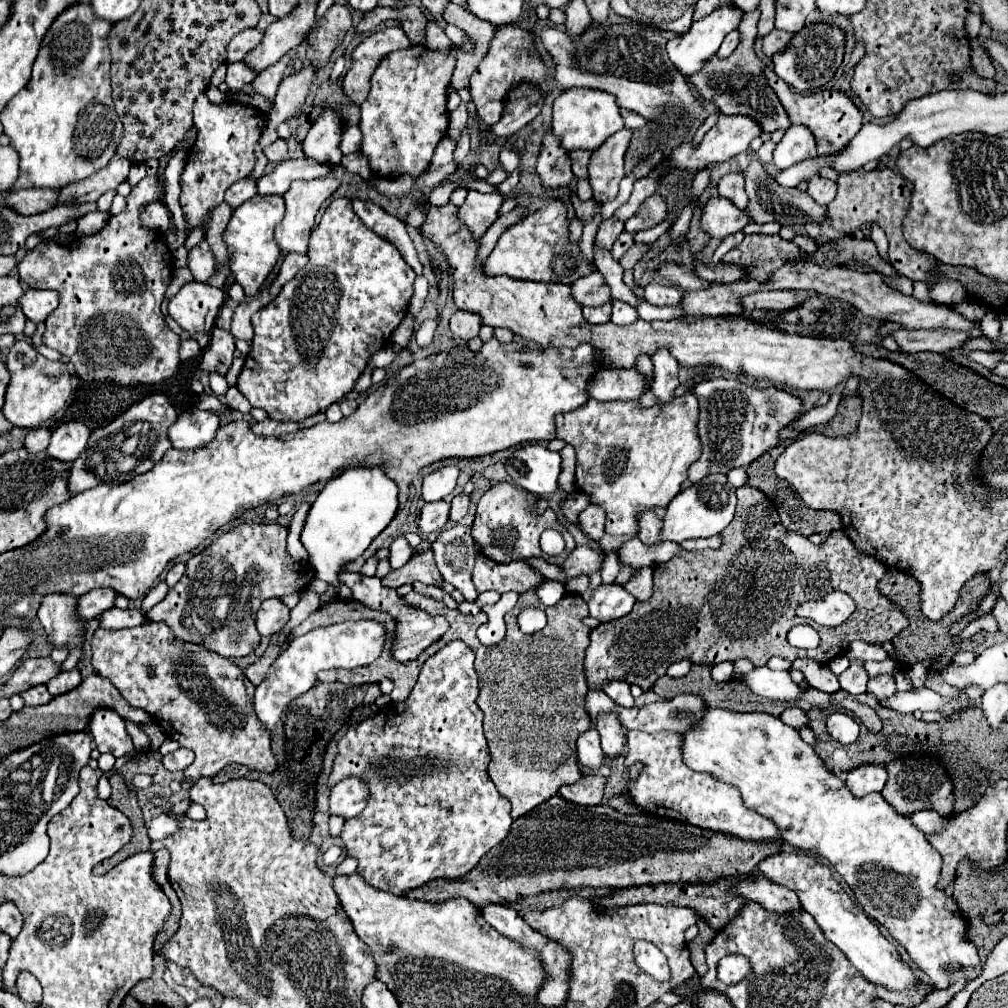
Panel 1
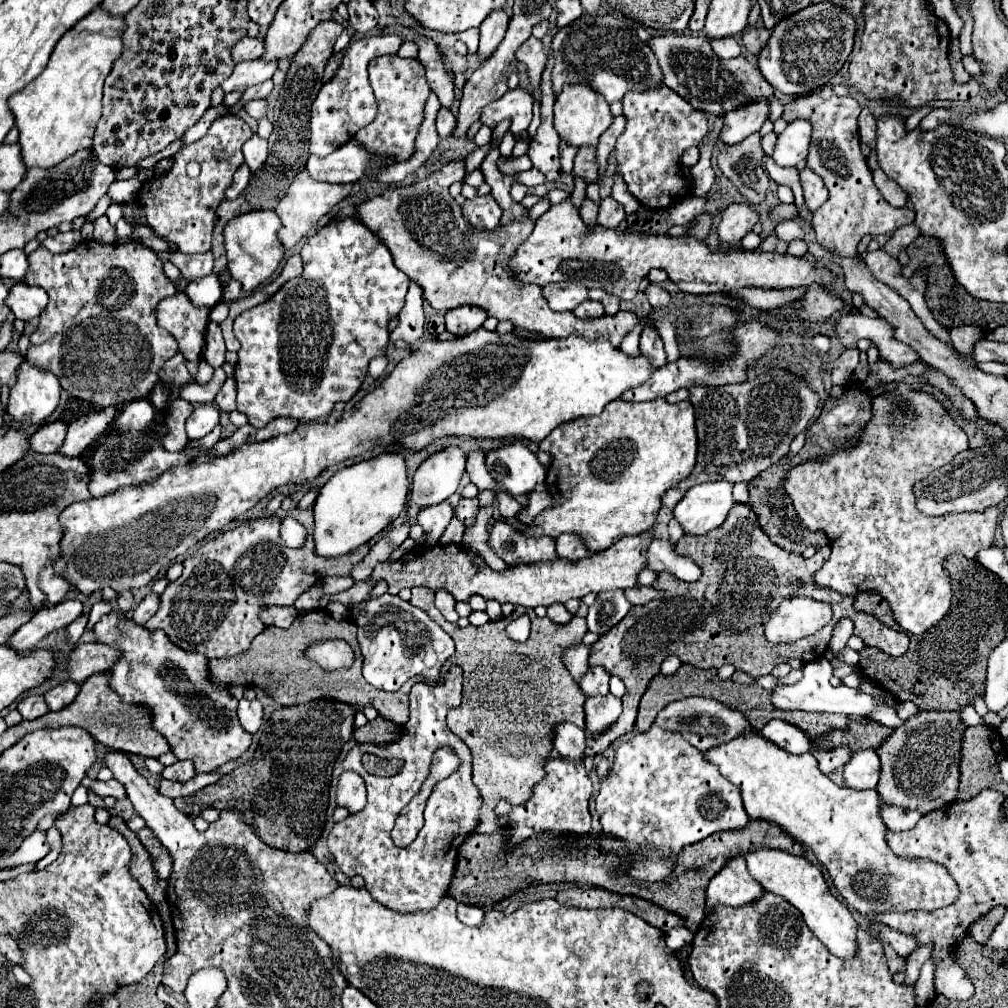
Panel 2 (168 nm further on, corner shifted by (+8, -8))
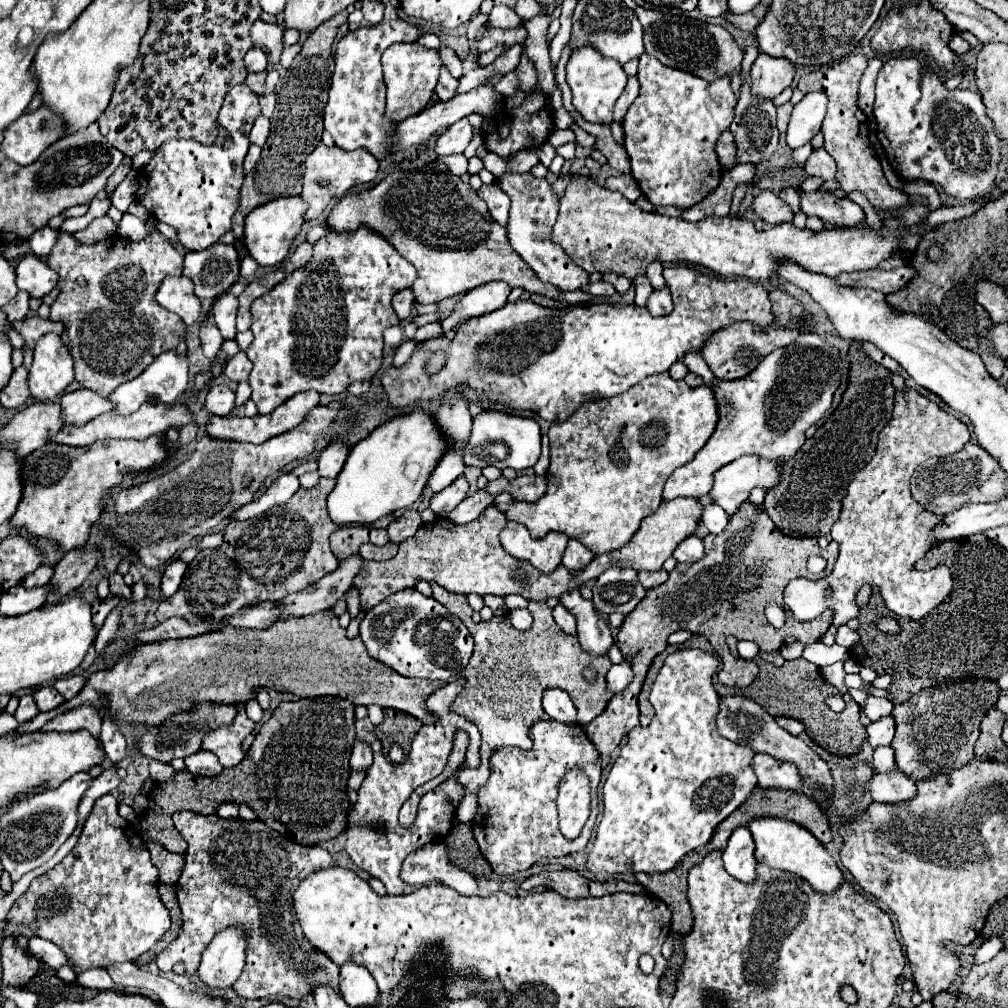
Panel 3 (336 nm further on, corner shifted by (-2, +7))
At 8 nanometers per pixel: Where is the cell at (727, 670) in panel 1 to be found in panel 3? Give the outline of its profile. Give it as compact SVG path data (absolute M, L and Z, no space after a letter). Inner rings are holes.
M742 640L742 642L738 644L738 654L740 654L742 658L746 658L746 660L756 658L758 652L760 652L760 648L758 648L756 642L744 642L744 640Z

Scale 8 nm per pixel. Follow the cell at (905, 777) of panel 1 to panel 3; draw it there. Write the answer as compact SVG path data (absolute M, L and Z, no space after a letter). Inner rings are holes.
M950 682L946 688L928 688L912 694L906 704L894 708L896 736L892 748L896 752L896 764L906 776L918 780L918 776L938 776L962 768L962 764L974 758L974 744L980 734L980 722L986 712L996 704L1000 688L996 682Z

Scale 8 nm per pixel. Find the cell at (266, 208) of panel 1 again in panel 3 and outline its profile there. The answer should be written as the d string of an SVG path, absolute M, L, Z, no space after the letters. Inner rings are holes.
M290 196L290 198L276 198L250 212L250 216L246 216L246 228L244 228L244 240L250 256L254 256L254 260L260 266L280 264L288 256L290 246L298 236L300 226L304 224L306 210L308 204L300 196Z

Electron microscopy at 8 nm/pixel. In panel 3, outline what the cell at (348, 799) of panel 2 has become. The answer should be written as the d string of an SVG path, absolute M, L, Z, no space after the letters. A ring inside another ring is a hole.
M356 740L354 748L352 748L352 754L350 754L350 766L354 770L366 770L366 768L370 768L370 764L372 764L372 748L370 748L370 744Z

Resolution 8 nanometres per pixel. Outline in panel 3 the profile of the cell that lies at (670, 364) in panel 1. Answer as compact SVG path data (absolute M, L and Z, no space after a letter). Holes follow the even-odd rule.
M664 286L660 290L654 290L646 302L646 308L652 316L662 316L666 312L670 312L672 308L672 298L670 298L670 290Z

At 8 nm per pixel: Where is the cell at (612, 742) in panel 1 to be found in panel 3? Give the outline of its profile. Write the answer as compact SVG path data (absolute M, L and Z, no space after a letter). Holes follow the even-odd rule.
M624 658L620 664L612 664L612 668L608 672L608 678L606 678L608 680L608 688L614 694L618 694L618 692L622 692L630 684L632 676L634 676L632 664L630 664L628 658Z

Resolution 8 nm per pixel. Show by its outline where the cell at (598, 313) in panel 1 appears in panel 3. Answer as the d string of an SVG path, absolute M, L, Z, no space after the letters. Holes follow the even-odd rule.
M600 280L596 284L584 284L580 290L588 292L592 296L612 296L612 294L616 294L616 290L608 282L604 282L604 280Z

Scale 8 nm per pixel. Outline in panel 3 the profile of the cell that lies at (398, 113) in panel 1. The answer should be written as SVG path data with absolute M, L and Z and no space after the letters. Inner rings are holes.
M418 42L392 44L382 56L382 66L384 66L384 82L388 88L386 116L390 120L404 120L408 116L422 112L430 104L442 66L438 50L430 50Z

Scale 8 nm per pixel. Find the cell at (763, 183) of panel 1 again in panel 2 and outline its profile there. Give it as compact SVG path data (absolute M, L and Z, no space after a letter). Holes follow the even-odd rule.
M750 135L736 147L722 147L718 155L718 167L738 187L744 201L758 207L766 201L770 177L762 165L764 151L760 147L760 135Z

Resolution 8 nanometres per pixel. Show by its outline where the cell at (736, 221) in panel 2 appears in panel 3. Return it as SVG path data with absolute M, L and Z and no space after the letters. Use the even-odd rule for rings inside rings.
M764 190L760 192L754 202L752 202L752 208L756 210L756 214L764 220L764 222L770 222L770 224L782 224L782 222L792 222L794 218L794 212L790 210L790 206L780 200L774 192L770 190Z

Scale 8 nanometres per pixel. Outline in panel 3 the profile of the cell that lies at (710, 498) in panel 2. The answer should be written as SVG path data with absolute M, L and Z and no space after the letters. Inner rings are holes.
M742 456L714 474L716 478L710 494L718 506L722 506L726 514L732 516L748 500L754 486L760 486L764 492L768 492L780 484L780 466L780 460Z

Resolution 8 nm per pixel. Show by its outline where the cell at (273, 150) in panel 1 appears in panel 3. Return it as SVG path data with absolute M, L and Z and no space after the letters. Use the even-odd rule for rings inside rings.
M258 116L254 120L252 132L250 132L250 142L252 144L258 144L258 146L264 146L264 142L268 138L268 132L270 132L270 120L264 118L264 116Z

